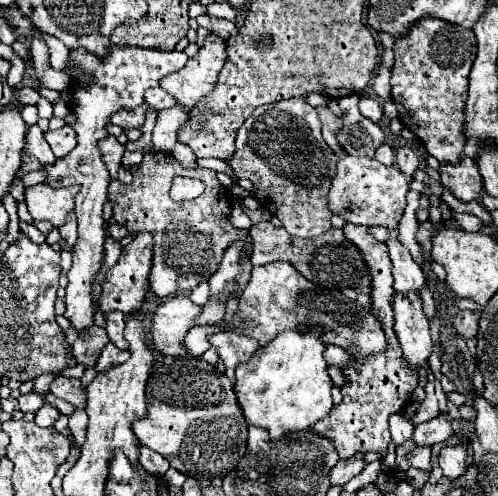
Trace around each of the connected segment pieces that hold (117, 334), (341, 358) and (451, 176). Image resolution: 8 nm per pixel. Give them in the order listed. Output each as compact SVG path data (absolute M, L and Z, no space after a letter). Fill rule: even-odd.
M116 311L106 313L106 331L108 331L108 335L110 335L110 341L112 341L120 351L128 349L128 341L124 339L124 327L126 327L126 323L124 323L124 313L116 313Z
M326 345L324 355L326 355L324 359L328 361L328 365L336 365L336 367L340 367L340 365L346 363L346 351L344 351L342 347L338 347L338 345Z
M462 159L458 167L440 165L438 173L440 173L442 187L446 187L456 199L464 203L478 199L482 191L482 177L472 159Z

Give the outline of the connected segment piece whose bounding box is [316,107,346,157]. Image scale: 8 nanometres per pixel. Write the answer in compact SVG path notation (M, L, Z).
M316 107L316 111L318 111L318 117L322 121L322 137L326 139L326 143L334 149L334 153L338 157L346 157L346 153L342 151L342 147L338 147L338 141L334 139L334 135L342 129L340 117L336 117L328 107Z

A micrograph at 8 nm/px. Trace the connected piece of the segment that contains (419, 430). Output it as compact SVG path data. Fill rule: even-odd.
M438 415L426 423L420 423L412 435L412 439L418 445L434 445L440 441L446 441L454 433L450 421L446 415Z

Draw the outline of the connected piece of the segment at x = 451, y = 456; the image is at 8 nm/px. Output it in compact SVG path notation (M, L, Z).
M456 445L456 447L444 447L438 455L442 473L450 479L462 477L466 473L466 447Z

